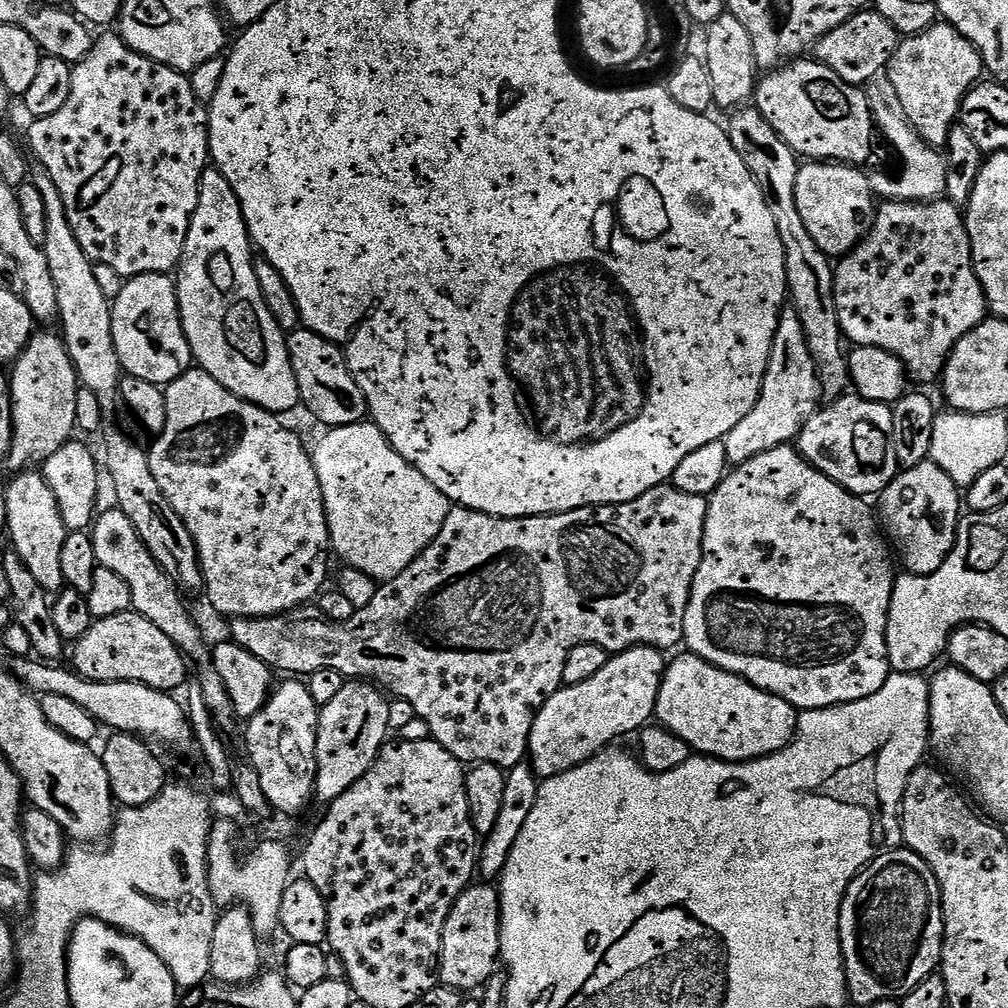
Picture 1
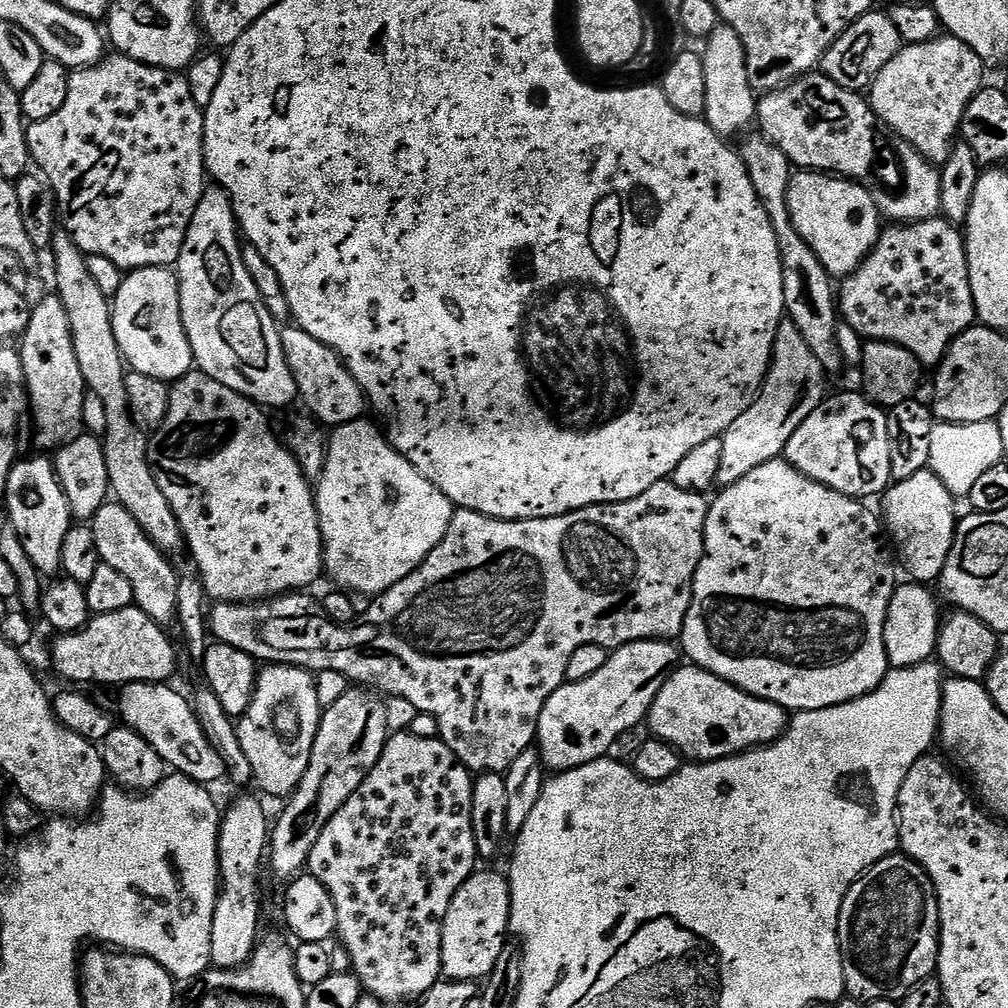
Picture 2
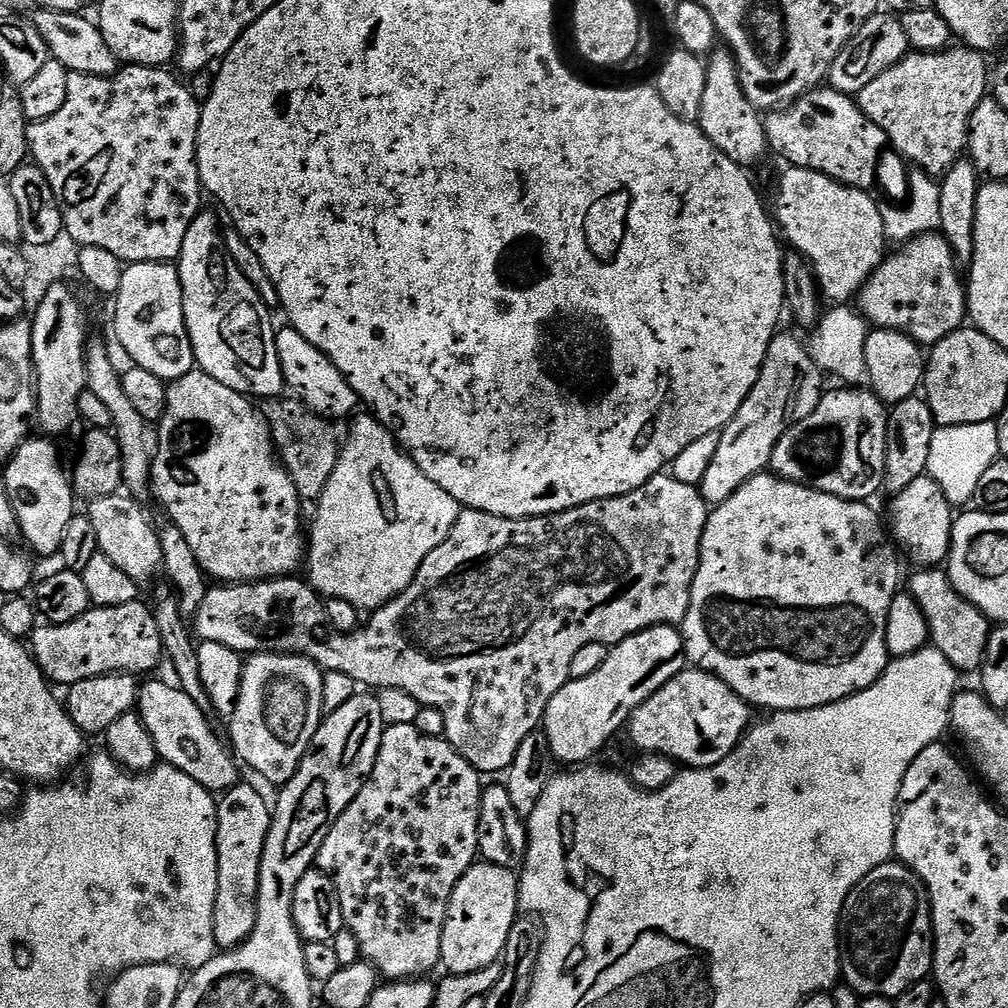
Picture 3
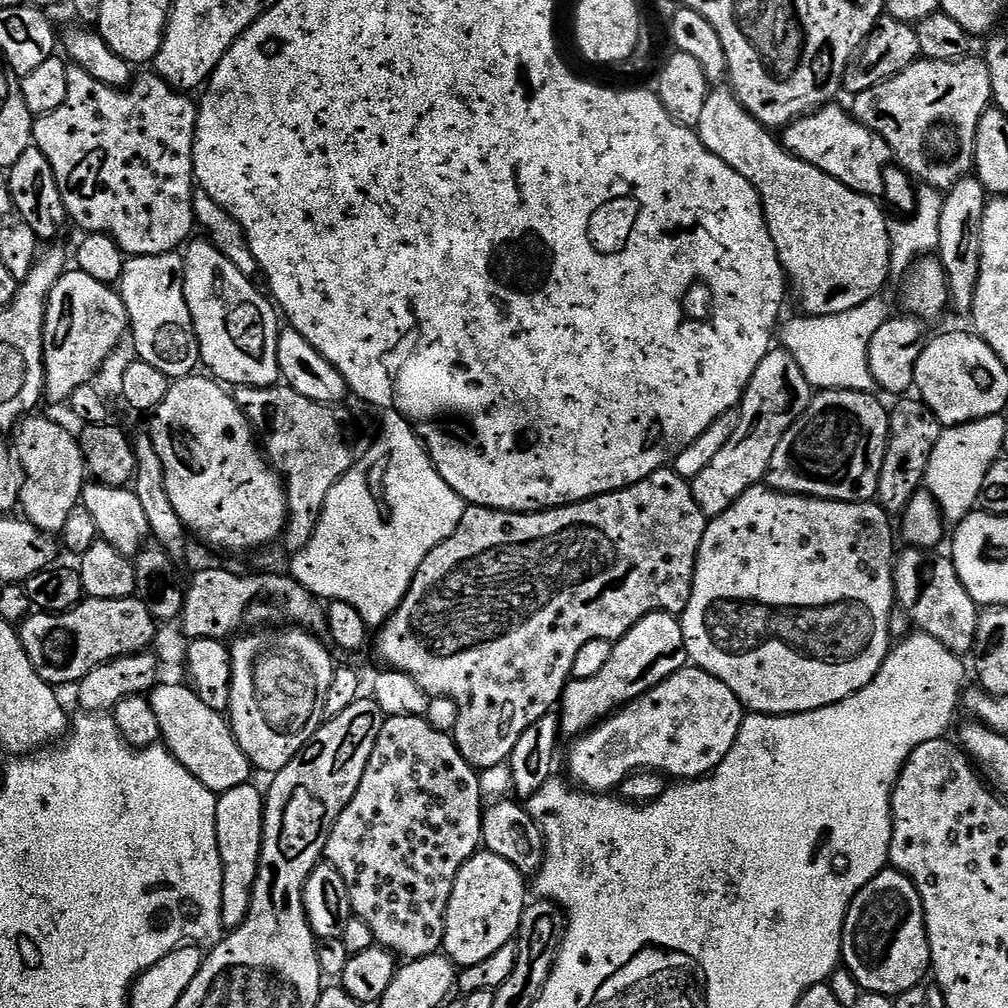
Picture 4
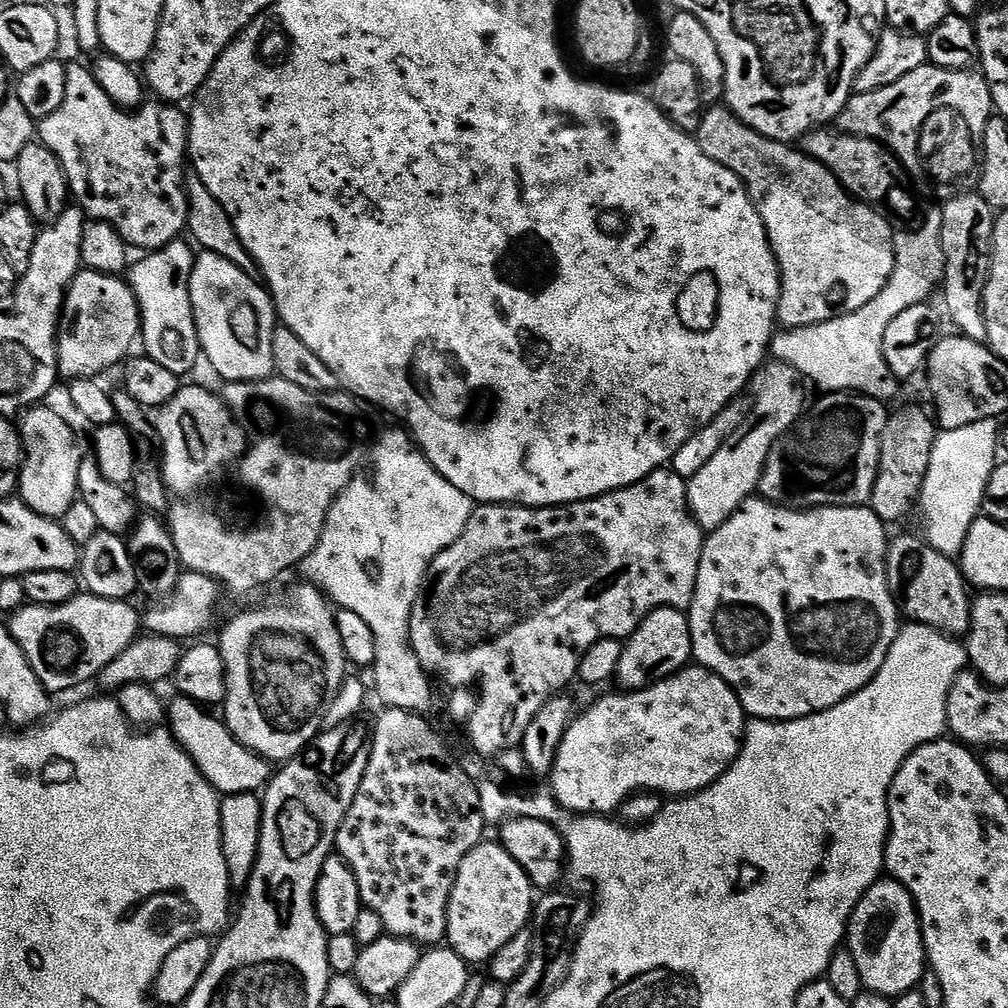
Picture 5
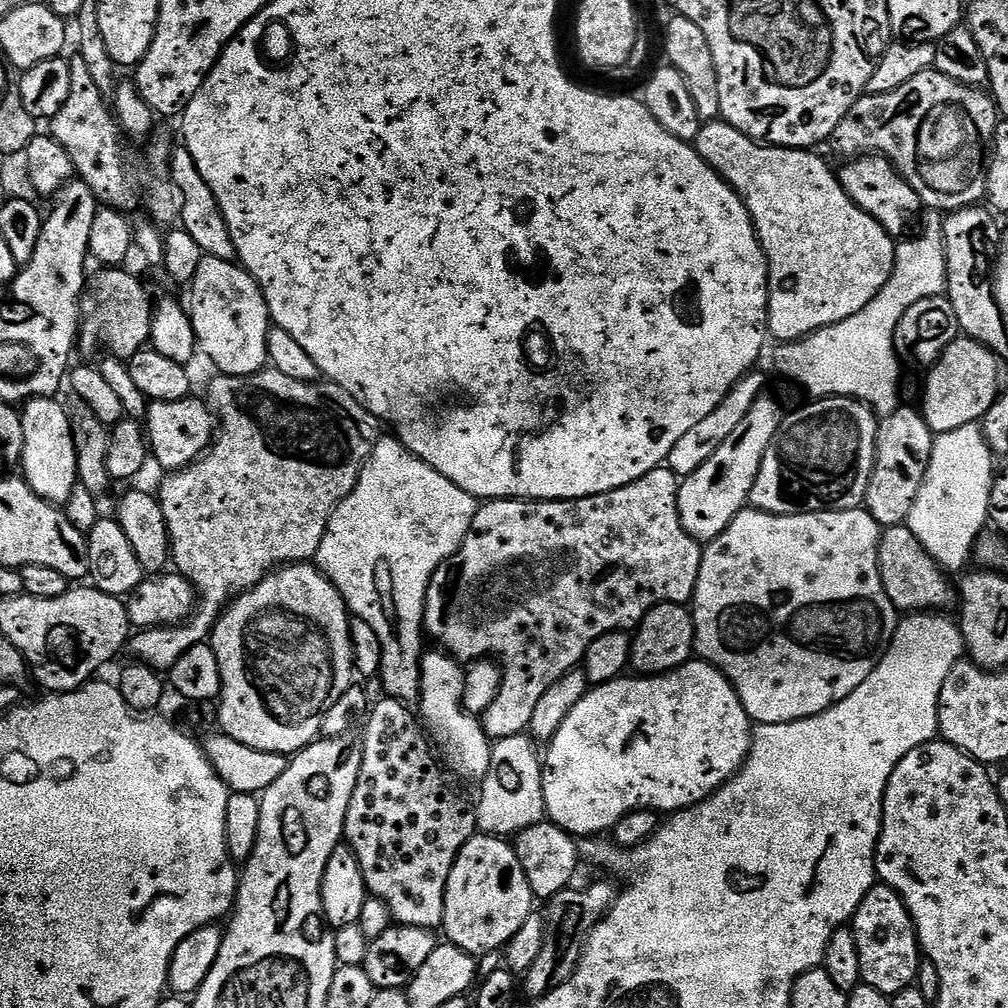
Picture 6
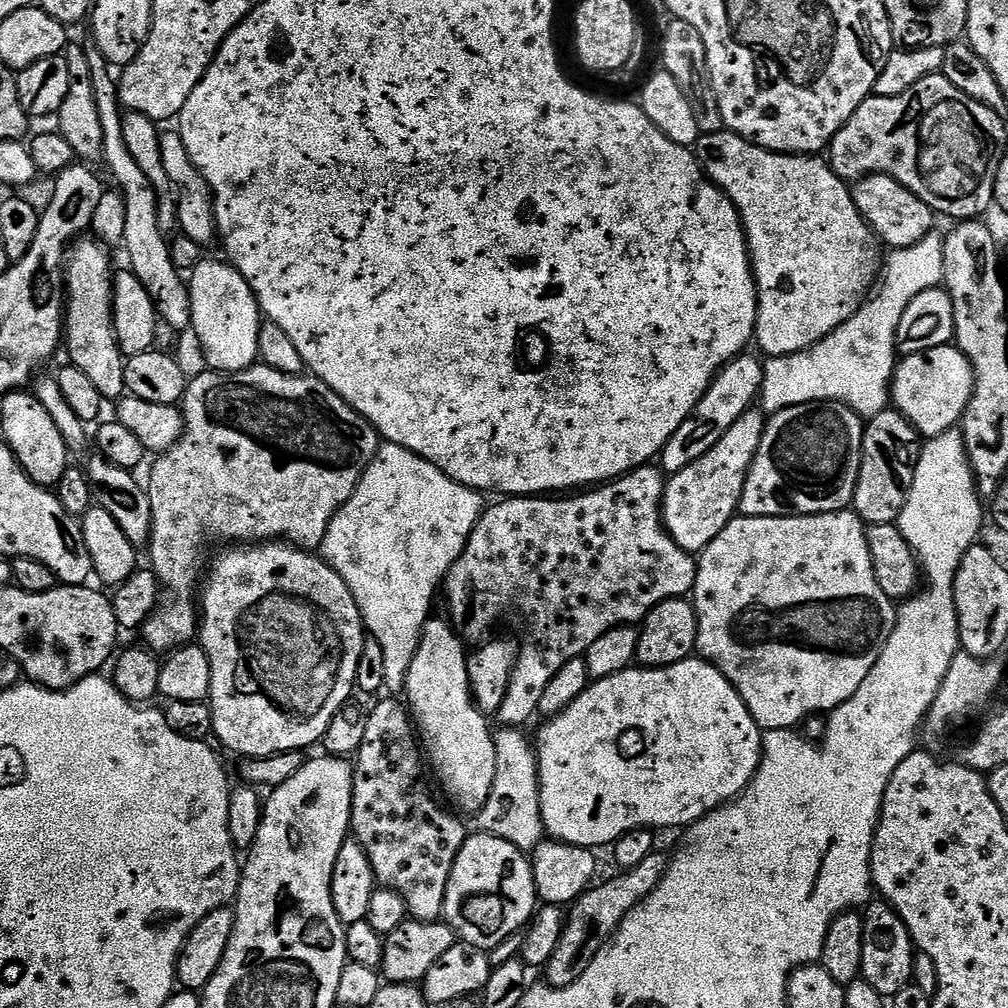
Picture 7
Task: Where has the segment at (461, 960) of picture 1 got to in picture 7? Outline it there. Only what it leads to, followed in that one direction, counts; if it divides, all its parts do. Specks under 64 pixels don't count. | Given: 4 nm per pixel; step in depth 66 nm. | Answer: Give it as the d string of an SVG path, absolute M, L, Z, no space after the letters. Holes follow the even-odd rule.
M475 835L465 839L450 870L442 916L463 943L489 950L531 921L538 897L532 865L525 853L497 836Z

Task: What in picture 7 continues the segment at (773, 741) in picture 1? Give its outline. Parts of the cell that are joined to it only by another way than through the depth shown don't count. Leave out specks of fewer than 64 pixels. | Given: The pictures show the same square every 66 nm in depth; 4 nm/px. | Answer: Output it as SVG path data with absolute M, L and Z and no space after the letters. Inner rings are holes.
M689 658L665 668L633 666L610 678L592 680L581 696L576 696L565 708L560 709L555 716L544 722L536 740L534 736L534 751L536 770L540 773L540 813L545 833L551 839L560 840L563 844L600 850L603 844L611 846L627 832L661 830L660 828L687 829L697 820L702 819L707 812L713 812L721 804L735 800L754 778L760 765L762 729L754 722L738 690L734 690L732 683L715 666L703 658Z

